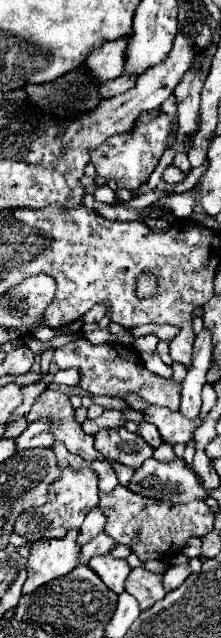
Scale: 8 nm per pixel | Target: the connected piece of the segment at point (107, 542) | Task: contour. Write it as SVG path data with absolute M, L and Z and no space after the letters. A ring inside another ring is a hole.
M99 533L95 539L91 539L85 547L81 547L81 557L79 563L87 565L95 555L105 555L109 553L109 549L115 547L115 541L111 537L107 537L105 533Z

